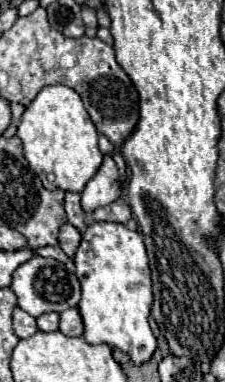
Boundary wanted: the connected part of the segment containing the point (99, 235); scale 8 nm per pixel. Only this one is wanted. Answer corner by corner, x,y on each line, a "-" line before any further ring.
95,222
85,230
73,262
83,288
77,306
85,326
83,340
89,344
109,344
111,348
119,348
129,354
135,366
147,362
157,348
157,340
149,328
153,292
143,236
123,224

